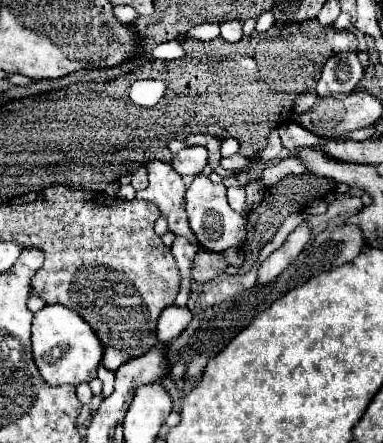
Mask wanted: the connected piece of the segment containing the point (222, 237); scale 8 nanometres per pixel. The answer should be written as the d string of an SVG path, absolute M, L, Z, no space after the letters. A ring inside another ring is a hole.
M198 174L190 188L186 190L186 214L192 232L196 234L198 242L208 250L220 252L228 246L234 246L234 210L230 210L226 202L226 186L222 182L212 182L208 176Z

